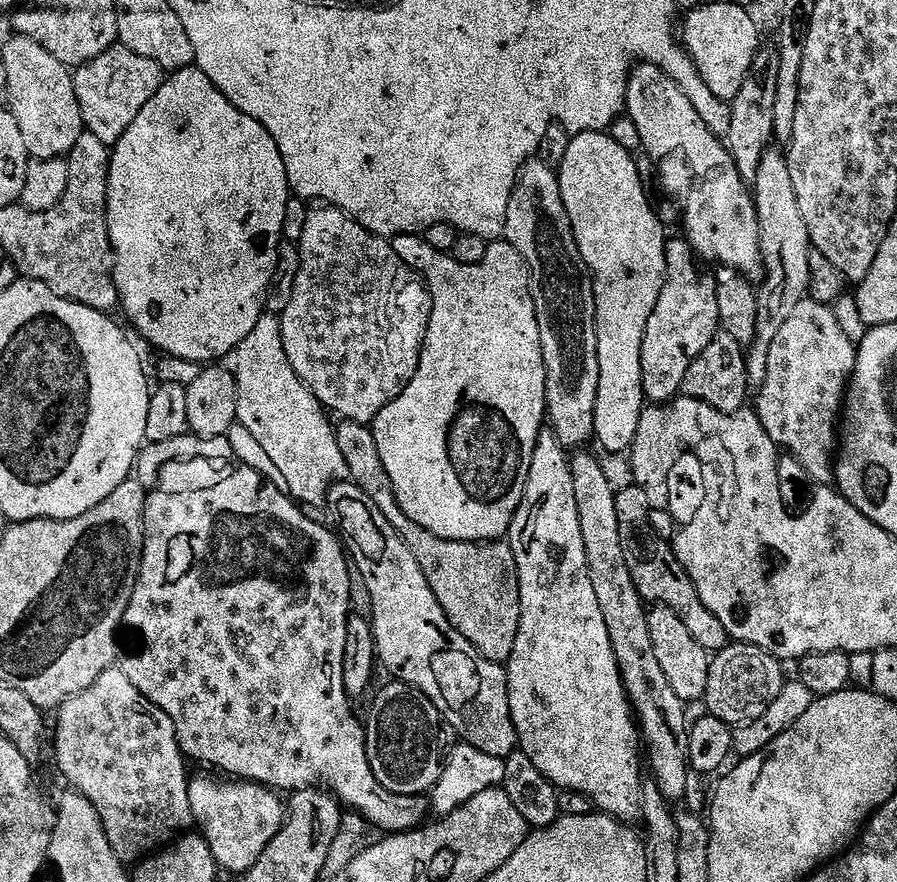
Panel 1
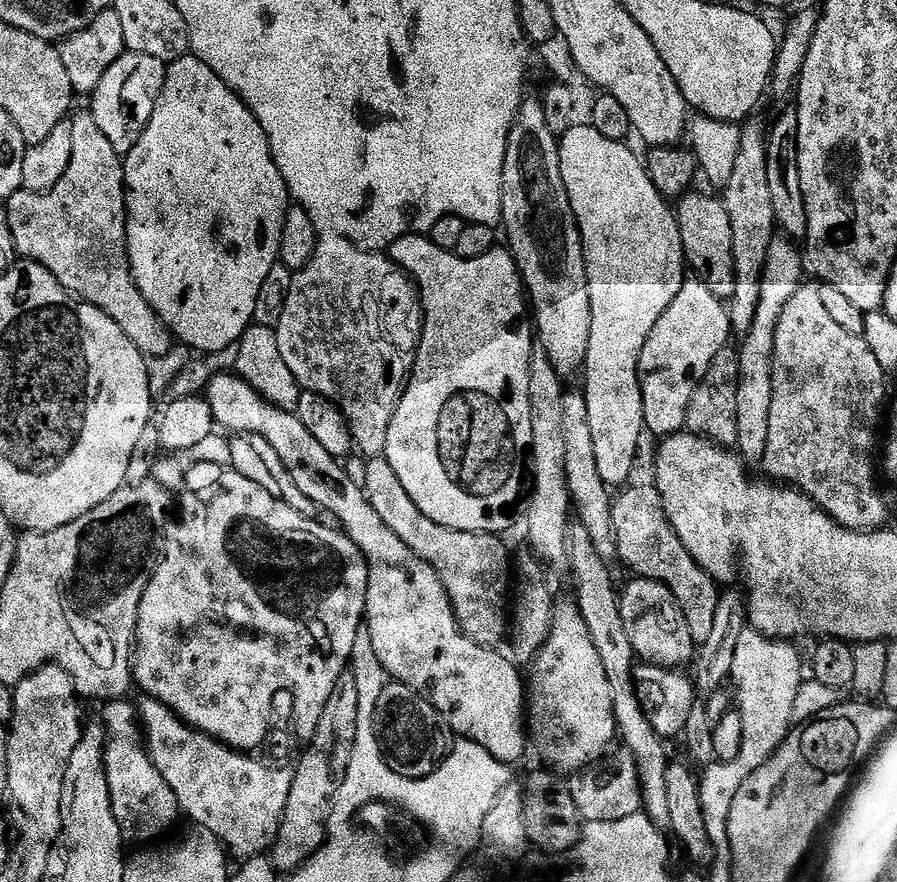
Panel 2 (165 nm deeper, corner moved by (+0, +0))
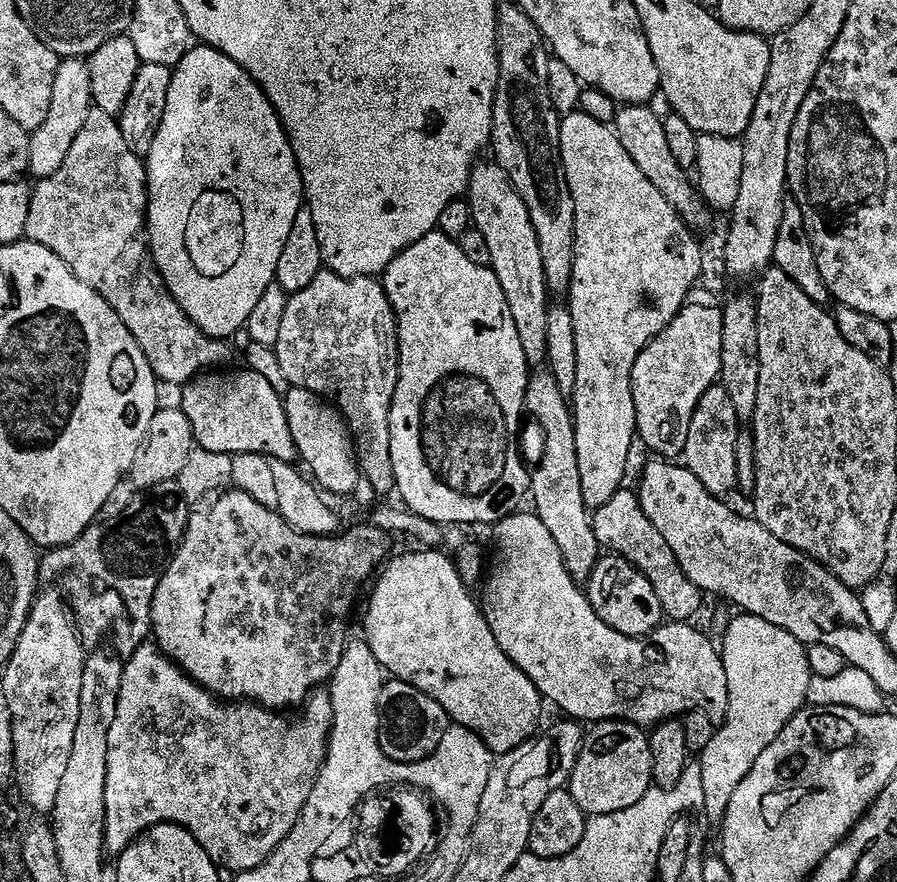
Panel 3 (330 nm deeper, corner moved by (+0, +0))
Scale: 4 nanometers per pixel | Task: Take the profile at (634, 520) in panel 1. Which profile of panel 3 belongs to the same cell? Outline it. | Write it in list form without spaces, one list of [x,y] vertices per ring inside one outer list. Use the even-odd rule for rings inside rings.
[[[628,491],[616,492],[606,506],[595,509],[592,529],[600,547],[630,561],[647,578],[650,586],[654,586],[654,594],[658,594],[658,602],[662,602],[662,610],[669,621],[691,621],[706,601],[705,593],[694,582],[690,582],[690,578],[686,578],[682,566],[678,566],[678,558],[674,558],[674,550],[670,550],[666,538],[658,534],[654,522],[650,522],[646,516],[646,510],[642,510],[639,495],[635,491]]]

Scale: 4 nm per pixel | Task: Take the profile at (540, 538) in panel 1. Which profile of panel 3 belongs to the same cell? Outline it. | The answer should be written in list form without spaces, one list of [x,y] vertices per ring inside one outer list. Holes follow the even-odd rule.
[[[495,162],[477,163],[472,169],[472,177],[466,193],[468,204],[472,207],[472,223],[486,238],[490,249],[490,262],[493,274],[502,282],[502,291],[514,318],[514,327],[522,342],[529,365],[540,366],[548,359],[546,354],[546,322],[550,307],[548,283],[544,280],[542,250],[538,250],[538,234],[534,234],[534,222],[526,210],[526,202],[514,190],[514,182]]]

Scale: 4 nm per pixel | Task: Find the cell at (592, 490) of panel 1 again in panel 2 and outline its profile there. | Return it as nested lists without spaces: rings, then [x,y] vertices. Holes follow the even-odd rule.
[[[565,391],[562,398],[563,436],[566,445],[566,482],[568,495],[578,515],[578,522],[586,526],[590,534],[590,542],[594,542],[594,550],[598,550],[598,558],[612,562],[617,559],[616,535],[612,525],[613,493],[610,485],[602,482],[602,474],[598,474],[598,461],[594,455],[594,438],[590,435],[590,410],[586,410],[586,398],[583,391]]]

